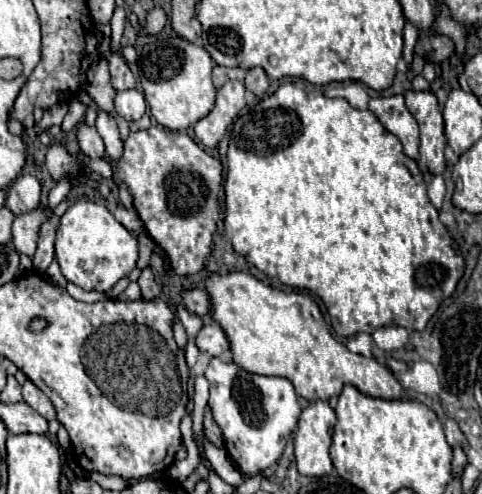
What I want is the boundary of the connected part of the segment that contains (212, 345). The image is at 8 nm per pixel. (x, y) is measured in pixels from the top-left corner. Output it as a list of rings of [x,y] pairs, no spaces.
[[[217,324],[203,326],[195,336],[195,344],[197,344],[199,352],[209,358],[221,356],[223,352],[229,350],[229,340],[227,340],[225,332],[221,330],[221,326],[217,326]]]

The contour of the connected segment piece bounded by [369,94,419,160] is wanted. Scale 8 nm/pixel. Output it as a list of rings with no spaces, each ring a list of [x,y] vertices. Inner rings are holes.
[[[379,96],[379,98],[371,98],[369,100],[369,110],[379,118],[379,122],[393,132],[403,148],[405,154],[413,160],[419,158],[419,126],[415,122],[415,118],[411,116],[411,112],[407,110],[403,96]]]

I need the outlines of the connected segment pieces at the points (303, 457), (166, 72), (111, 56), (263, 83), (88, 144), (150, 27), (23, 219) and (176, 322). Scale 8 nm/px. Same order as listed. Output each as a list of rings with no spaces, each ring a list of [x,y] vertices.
[[[321,400],[303,408],[295,432],[295,462],[299,474],[321,478],[333,470],[329,456],[333,422],[335,412]]]
[[[161,38],[147,44],[139,56],[139,78],[153,118],[169,130],[185,130],[205,118],[215,106],[211,70],[213,60],[203,46],[183,38]]]
[[[111,48],[105,54],[105,60],[109,64],[109,74],[111,74],[111,86],[115,90],[129,90],[135,88],[135,76],[131,74],[127,62],[119,52],[113,52]]]
[[[259,66],[251,68],[247,72],[247,78],[245,78],[245,88],[249,92],[253,92],[255,96],[263,96],[267,92],[267,88],[269,88],[269,78],[267,78],[265,70],[259,68]]]
[[[81,124],[77,128],[77,142],[79,142],[79,148],[93,160],[97,158],[103,158],[105,156],[105,144],[101,142],[101,136],[97,134],[95,126],[89,126],[89,124]]]
[[[153,6],[153,8],[147,12],[147,16],[145,16],[145,26],[143,26],[141,30],[143,30],[145,34],[149,34],[149,36],[157,36],[157,34],[161,34],[161,32],[165,30],[167,22],[169,22],[167,12],[165,12],[161,6]]]
[[[35,208],[31,212],[15,216],[13,222],[13,244],[19,254],[33,256],[37,248],[37,238],[39,238],[39,228],[41,222],[45,220],[43,208]]]
[[[175,314],[175,318],[173,318],[173,336],[175,336],[175,342],[177,342],[181,348],[185,348],[185,344],[187,344],[187,334],[185,334],[185,328],[183,328],[183,324],[181,324],[181,320],[179,320],[177,314]]]

